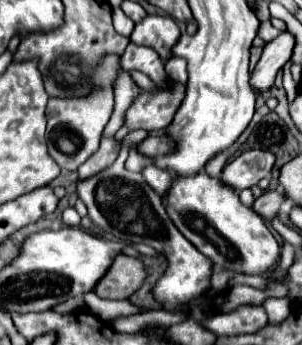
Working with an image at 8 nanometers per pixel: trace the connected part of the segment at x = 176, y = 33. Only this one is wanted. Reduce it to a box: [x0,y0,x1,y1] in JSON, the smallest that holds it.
[130,16,180,62]

